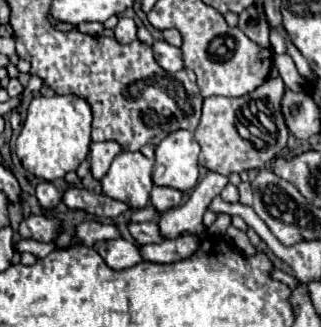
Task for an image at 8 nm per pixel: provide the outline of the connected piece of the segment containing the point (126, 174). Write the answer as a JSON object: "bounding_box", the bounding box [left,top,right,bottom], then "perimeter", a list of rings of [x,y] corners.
{"bounding_box":[101,151,153,209],"perimeter":[[[121,151],[113,159],[107,175],[101,179],[103,193],[111,199],[129,203],[131,209],[141,209],[149,205],[149,195],[153,189],[151,169],[153,161],[141,151]]]}

